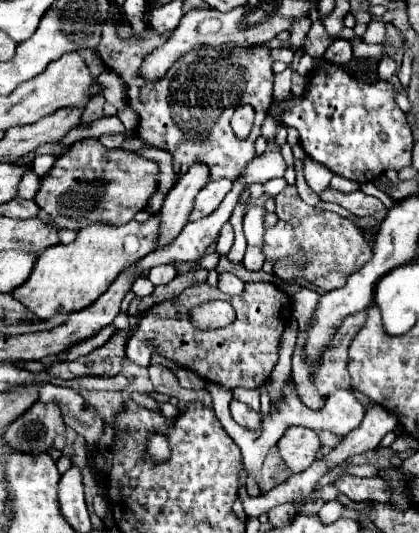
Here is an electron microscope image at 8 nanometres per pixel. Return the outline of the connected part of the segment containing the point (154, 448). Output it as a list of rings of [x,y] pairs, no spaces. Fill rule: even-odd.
[[[154,434],[154,436],[150,438],[150,444],[148,444],[148,454],[150,454],[152,460],[156,460],[156,462],[168,460],[170,450],[168,450],[168,440],[166,440],[166,436]]]

